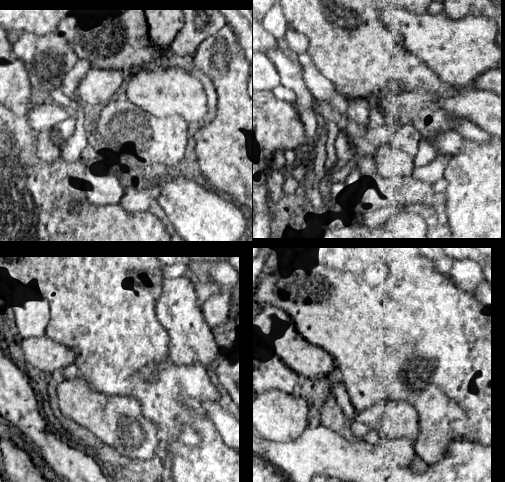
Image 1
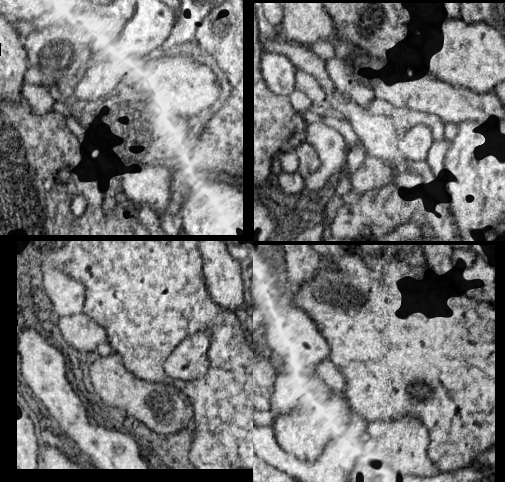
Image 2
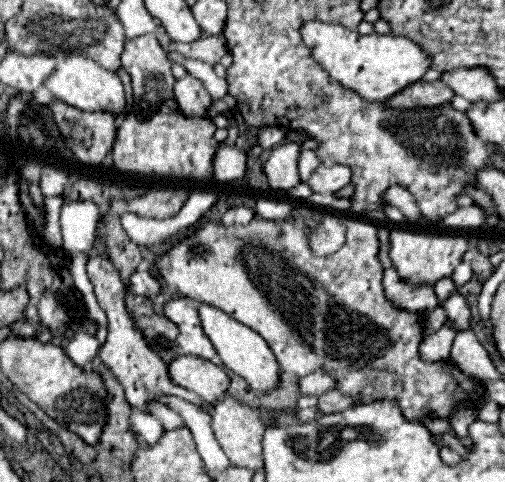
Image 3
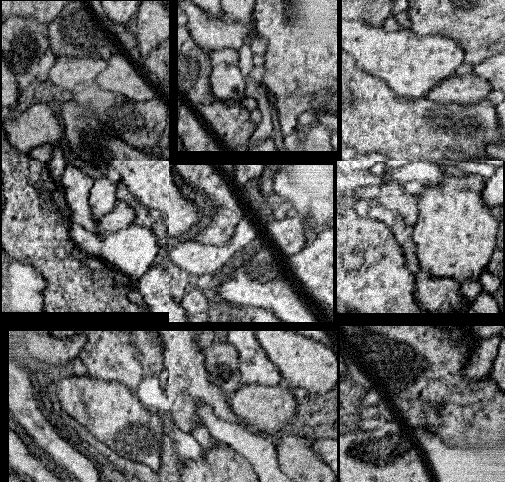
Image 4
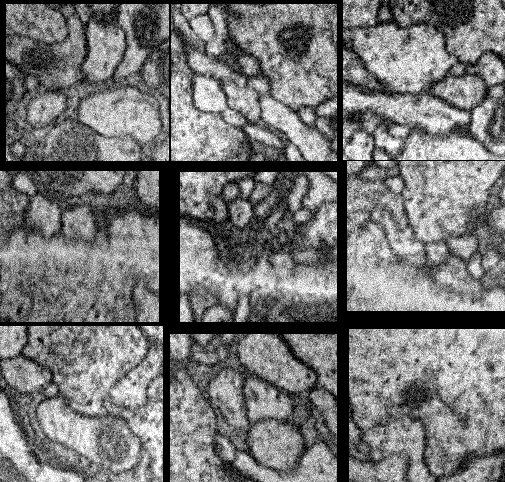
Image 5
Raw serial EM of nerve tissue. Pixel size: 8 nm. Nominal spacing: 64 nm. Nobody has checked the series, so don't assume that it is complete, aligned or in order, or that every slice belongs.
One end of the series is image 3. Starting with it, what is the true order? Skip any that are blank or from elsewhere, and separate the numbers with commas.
3, 4, 1, 5, 2

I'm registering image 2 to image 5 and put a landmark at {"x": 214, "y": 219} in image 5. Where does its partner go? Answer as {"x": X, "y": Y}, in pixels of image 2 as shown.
{"x": 260, "y": 193}

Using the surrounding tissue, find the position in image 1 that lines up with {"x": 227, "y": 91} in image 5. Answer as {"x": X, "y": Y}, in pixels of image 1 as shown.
{"x": 282, "y": 66}

